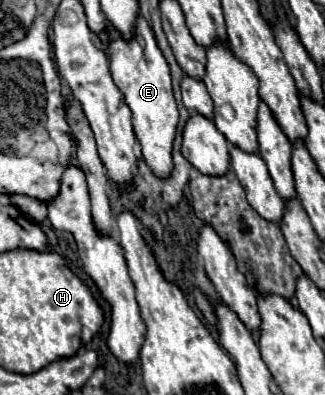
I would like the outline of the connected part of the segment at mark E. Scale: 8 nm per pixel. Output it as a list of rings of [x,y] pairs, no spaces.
[[[143,17],[137,19],[135,37],[131,41],[125,41],[111,27],[107,27],[107,31],[111,35],[111,45],[109,45],[111,75],[113,75],[115,85],[123,93],[125,103],[129,105],[129,109],[133,113],[133,131],[135,131],[135,137],[139,139],[143,159],[155,177],[167,179],[173,171],[171,151],[173,151],[173,139],[175,139],[177,121],[179,121],[177,103],[175,103],[173,91],[171,91],[169,65],[157,47],[153,31],[149,29],[149,25]]]

